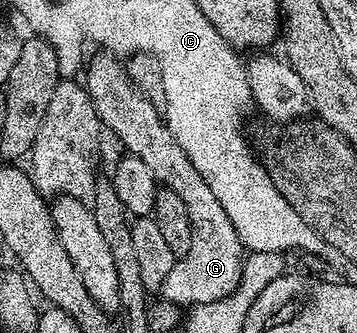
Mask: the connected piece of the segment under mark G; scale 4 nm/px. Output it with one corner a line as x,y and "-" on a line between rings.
100,54
100,57
91,64
92,61
83,73
85,76
82,76
82,83
88,89
88,97
101,125
107,131
109,128
124,143
124,152
127,155
138,158
150,170
150,174
156,179
159,187
174,190
174,194
178,194
178,198
182,198
182,202
186,206
186,214
190,214
190,230
192,231
190,250
186,250
186,254
177,259
170,274
166,274
166,282
162,282
159,295
171,304
181,306
218,302
218,298
226,298
240,285
240,277
244,271
246,259
246,249
234,230
234,222
230,222
230,218
226,218
226,210
222,210
222,204
218,202
218,198
214,198
210,186
206,186
205,180
202,179
202,174
198,174
198,170
194,170
194,162
190,162
190,158
186,158
186,150
182,150
182,146
178,146
178,138
174,138
174,134
170,134
161,109
154,107
136,89
134,82
128,77
127,67
111,54

